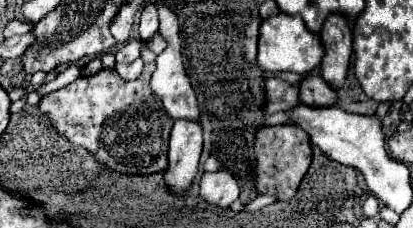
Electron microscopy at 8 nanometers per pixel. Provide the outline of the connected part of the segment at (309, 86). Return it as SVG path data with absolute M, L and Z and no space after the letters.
M311 75L303 83L299 83L299 87L301 87L299 97L307 107L333 107L337 101L337 91L333 93L333 87L325 83L323 77Z

